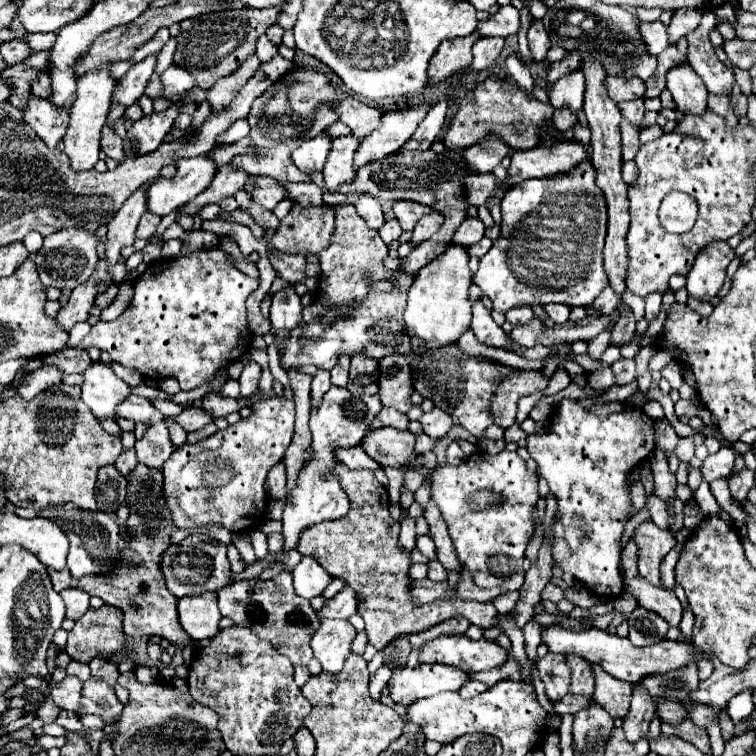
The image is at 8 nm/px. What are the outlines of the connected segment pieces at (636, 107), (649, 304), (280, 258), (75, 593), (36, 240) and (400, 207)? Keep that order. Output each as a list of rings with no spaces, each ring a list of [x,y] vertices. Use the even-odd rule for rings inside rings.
[[[636,99],[636,101],[628,101],[628,103],[620,103],[618,105],[622,111],[622,117],[628,119],[632,125],[636,127],[644,127],[644,101]]]
[[[652,293],[646,297],[646,319],[648,321],[654,321],[660,313],[660,307],[662,307],[662,295],[660,293]]]
[[[268,251],[272,267],[290,283],[304,283],[306,281],[306,257],[304,255],[288,255],[280,251]]]
[[[64,589],[60,591],[60,597],[66,603],[66,617],[68,619],[80,619],[80,615],[84,615],[84,611],[90,609],[90,597],[80,591],[80,589]]]
[[[31,231],[23,239],[23,243],[30,254],[36,254],[42,247],[43,237],[37,231]]]
[[[396,201],[394,203],[394,215],[404,231],[412,231],[414,225],[422,215],[428,213],[428,207],[424,205],[408,205],[406,201]]]

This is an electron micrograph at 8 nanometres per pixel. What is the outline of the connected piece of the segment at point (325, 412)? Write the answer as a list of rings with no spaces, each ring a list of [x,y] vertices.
[[[330,387],[330,391],[322,397],[320,405],[312,407],[310,411],[310,431],[312,431],[312,443],[310,443],[310,459],[300,469],[296,485],[288,493],[284,515],[282,515],[282,533],[286,537],[284,549],[294,549],[298,545],[302,529],[320,523],[320,521],[332,521],[340,519],[348,513],[348,495],[344,495],[344,489],[340,483],[336,483],[332,475],[332,467],[336,467],[338,459],[334,455],[336,449],[348,449],[362,441],[366,431],[370,429],[372,419],[382,409],[382,403],[378,395],[362,395],[354,397],[348,389],[342,387]]]

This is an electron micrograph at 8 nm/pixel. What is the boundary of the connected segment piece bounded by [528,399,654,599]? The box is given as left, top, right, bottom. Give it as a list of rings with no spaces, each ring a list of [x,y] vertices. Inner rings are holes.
[[[564,399],[552,419],[548,433],[538,437],[528,437],[528,451],[538,463],[538,473],[548,481],[550,491],[558,499],[558,521],[554,525],[554,561],[564,573],[580,579],[598,597],[616,599],[624,591],[624,577],[620,569],[622,561],[622,535],[630,519],[632,497],[626,483],[628,473],[654,451],[654,421],[638,407],[628,407],[626,411],[612,413],[600,419],[580,407],[574,399]]]

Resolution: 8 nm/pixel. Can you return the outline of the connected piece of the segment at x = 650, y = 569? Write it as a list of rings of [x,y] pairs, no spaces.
[[[648,519],[634,531],[632,537],[640,547],[640,553],[638,553],[638,571],[640,571],[640,575],[648,583],[652,583],[656,587],[662,587],[660,563],[666,557],[666,553],[676,545],[674,535],[666,529],[656,527],[652,523],[652,519]]]

